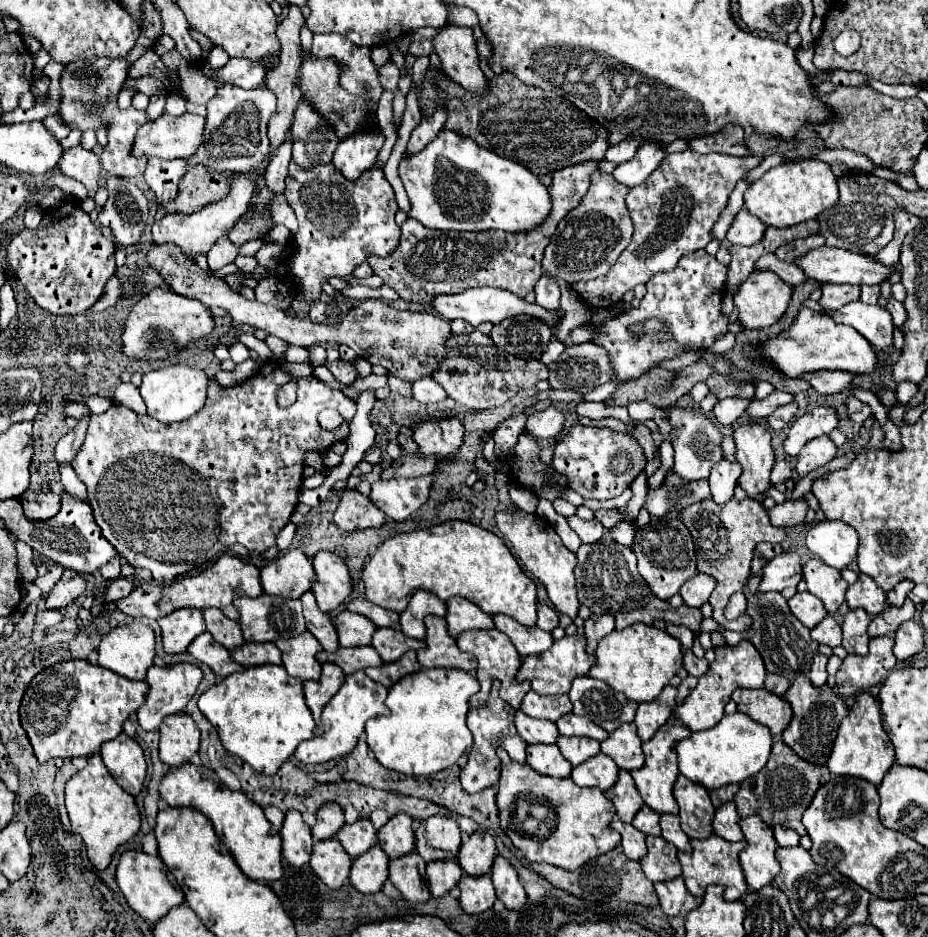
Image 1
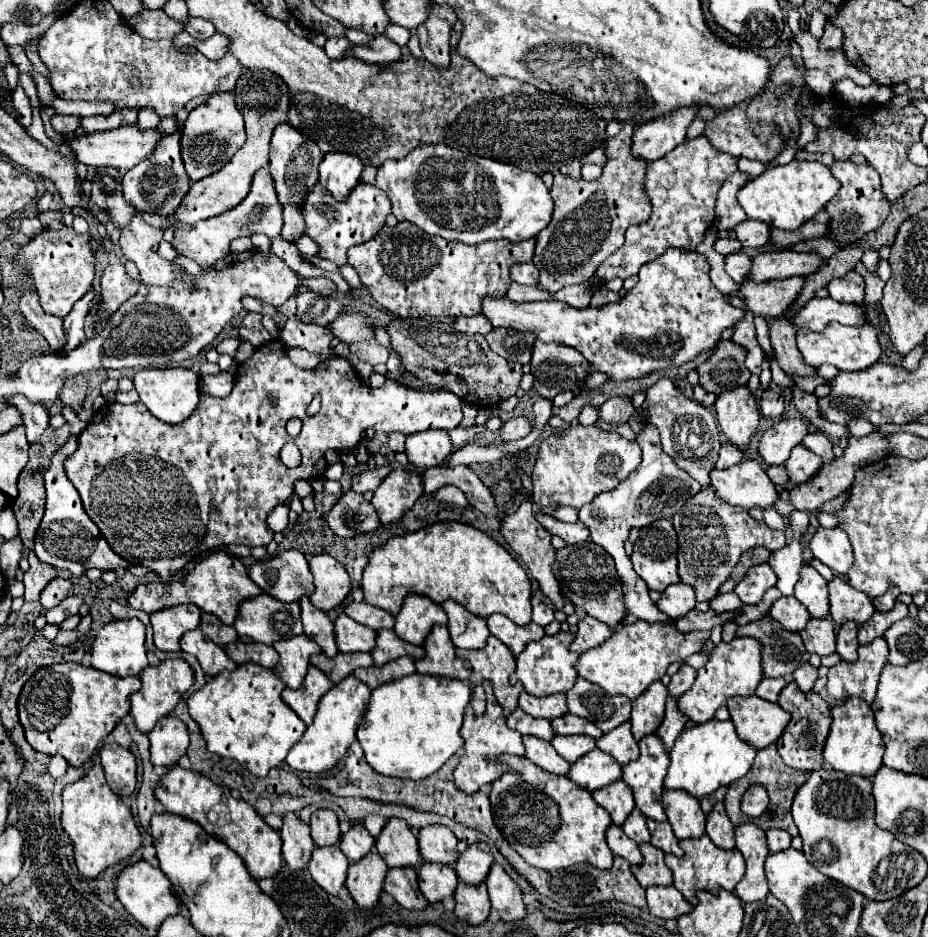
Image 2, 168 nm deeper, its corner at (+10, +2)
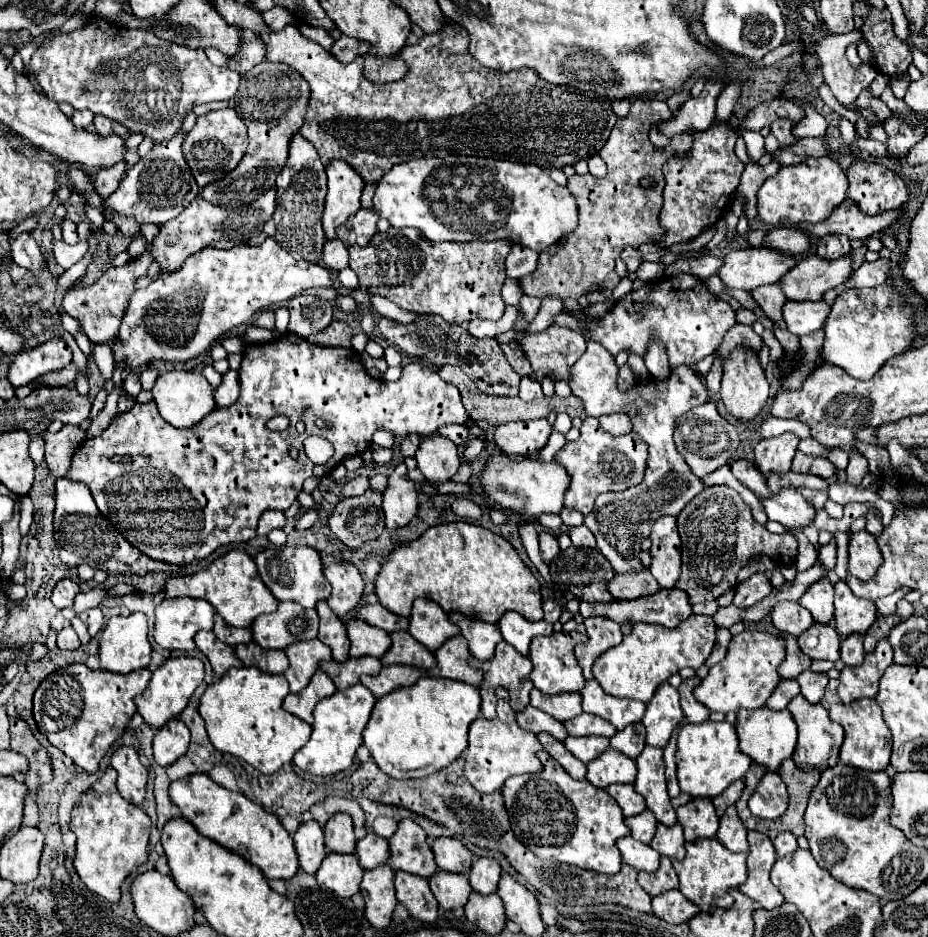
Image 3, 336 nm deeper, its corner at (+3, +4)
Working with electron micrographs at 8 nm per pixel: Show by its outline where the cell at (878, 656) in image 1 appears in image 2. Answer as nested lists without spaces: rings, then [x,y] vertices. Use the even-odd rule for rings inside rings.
[[[875,638],[873,644],[859,646],[857,662],[839,662],[829,668],[827,692],[837,700],[857,696],[871,704],[877,692],[881,668],[887,662],[887,652],[885,638]]]

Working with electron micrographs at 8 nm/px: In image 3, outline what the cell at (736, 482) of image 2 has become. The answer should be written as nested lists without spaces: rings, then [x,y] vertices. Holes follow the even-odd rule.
[[[782,488],[774,498],[762,500],[762,506],[770,520],[776,520],[788,528],[802,528],[812,522],[816,510],[794,488]]]

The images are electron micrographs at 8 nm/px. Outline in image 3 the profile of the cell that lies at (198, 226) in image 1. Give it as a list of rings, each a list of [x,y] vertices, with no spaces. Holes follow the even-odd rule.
[[[260,62],[254,70],[246,72],[240,80],[238,94],[234,96],[234,110],[248,126],[248,150],[242,162],[226,174],[226,178],[212,182],[200,190],[200,198],[220,208],[240,208],[254,202],[260,194],[270,190],[276,182],[278,172],[284,168],[288,158],[288,140],[296,134],[304,122],[308,106],[308,84],[306,80],[286,64]]]

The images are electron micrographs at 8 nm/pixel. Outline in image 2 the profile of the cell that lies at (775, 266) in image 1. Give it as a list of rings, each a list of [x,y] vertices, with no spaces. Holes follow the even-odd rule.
[[[735,252],[725,256],[725,271],[737,283],[741,284],[747,280],[747,272],[749,272],[749,254],[745,252]]]

